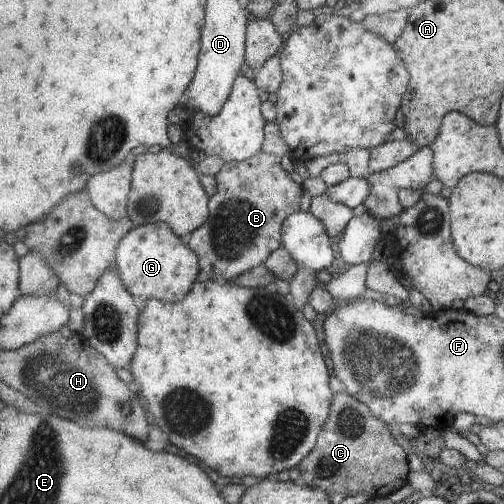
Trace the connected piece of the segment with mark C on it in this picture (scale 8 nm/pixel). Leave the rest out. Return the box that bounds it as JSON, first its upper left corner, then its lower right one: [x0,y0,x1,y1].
[297,393,408,499]

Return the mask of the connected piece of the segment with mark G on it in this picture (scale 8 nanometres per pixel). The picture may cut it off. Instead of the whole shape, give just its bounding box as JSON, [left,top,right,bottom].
[116,222,200,304]

